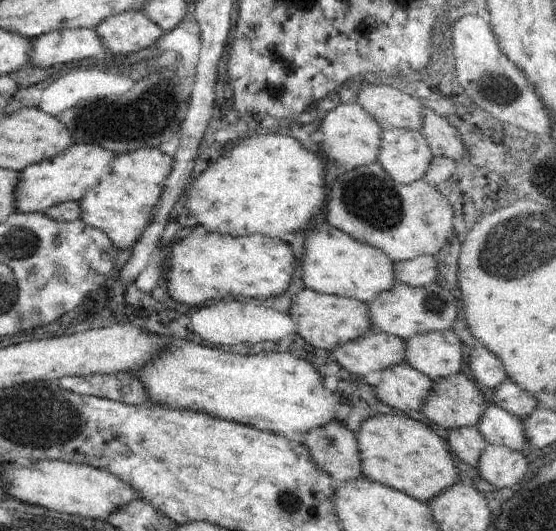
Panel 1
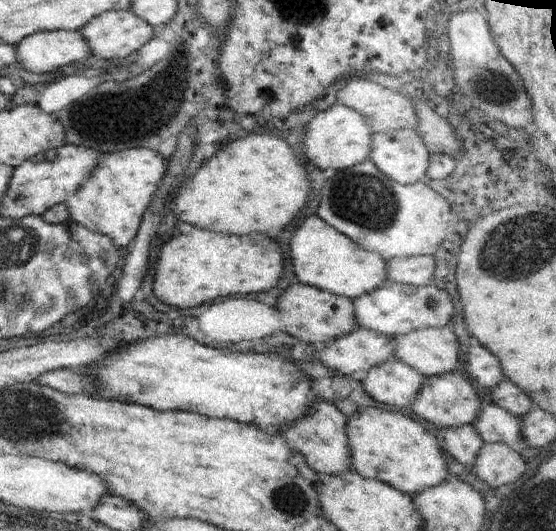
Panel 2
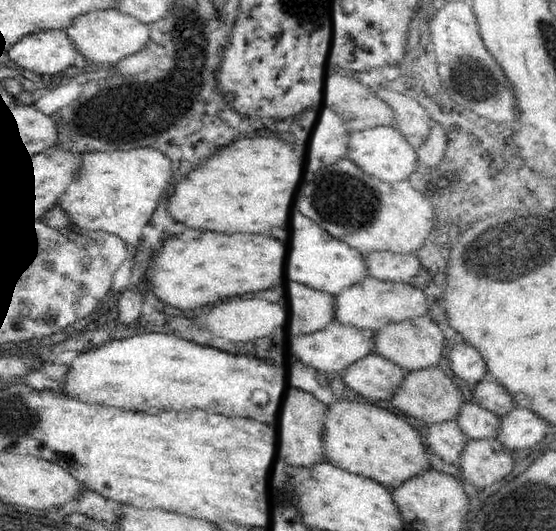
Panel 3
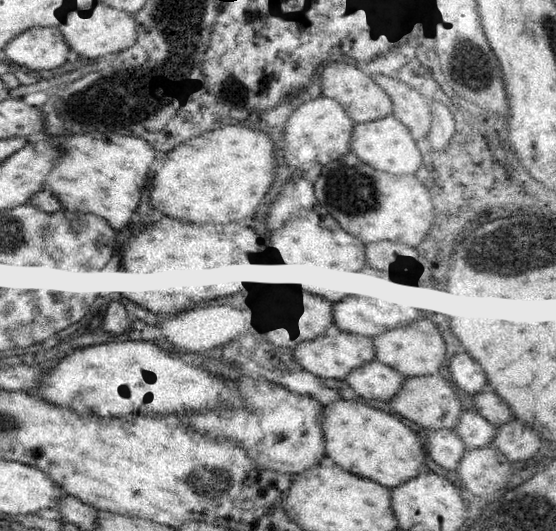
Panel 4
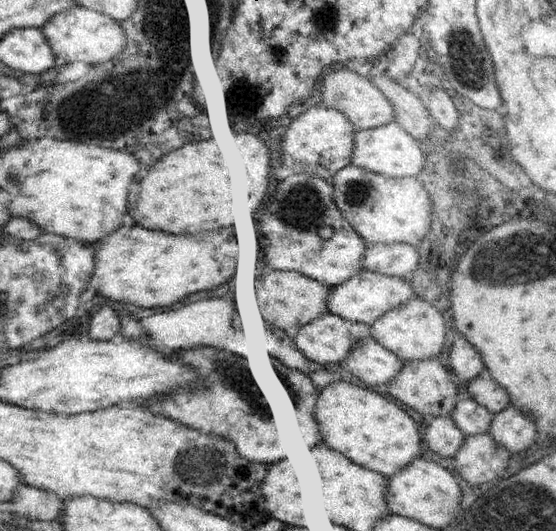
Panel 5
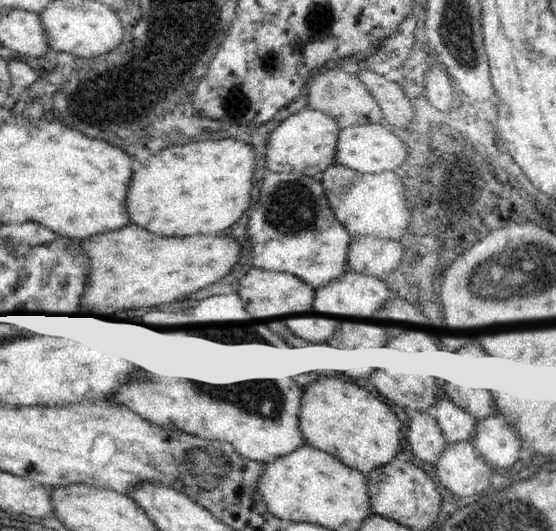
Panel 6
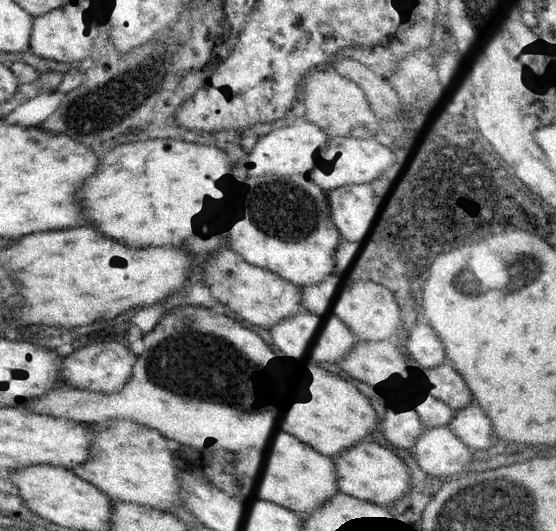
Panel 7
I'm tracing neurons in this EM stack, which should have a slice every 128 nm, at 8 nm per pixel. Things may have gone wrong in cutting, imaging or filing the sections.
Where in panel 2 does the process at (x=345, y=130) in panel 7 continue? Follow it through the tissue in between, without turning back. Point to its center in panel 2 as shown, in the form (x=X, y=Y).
(x=385, y=110)

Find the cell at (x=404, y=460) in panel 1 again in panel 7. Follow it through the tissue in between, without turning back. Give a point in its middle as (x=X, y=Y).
(x=328, y=412)

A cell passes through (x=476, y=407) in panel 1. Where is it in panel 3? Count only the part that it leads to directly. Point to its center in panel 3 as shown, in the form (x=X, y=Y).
(x=428, y=395)

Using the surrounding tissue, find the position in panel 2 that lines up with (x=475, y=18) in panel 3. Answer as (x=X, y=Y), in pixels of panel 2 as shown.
(x=480, y=19)

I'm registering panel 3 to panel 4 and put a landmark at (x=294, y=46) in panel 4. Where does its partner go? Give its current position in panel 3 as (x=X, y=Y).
(x=306, y=60)

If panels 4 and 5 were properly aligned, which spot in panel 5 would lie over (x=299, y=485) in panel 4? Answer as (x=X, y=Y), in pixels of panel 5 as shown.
(x=289, y=479)

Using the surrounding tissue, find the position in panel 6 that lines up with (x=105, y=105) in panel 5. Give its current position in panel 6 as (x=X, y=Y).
(x=115, y=101)

